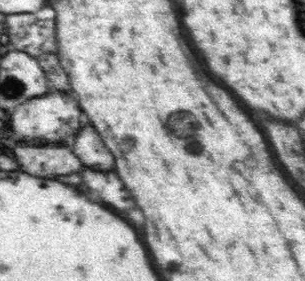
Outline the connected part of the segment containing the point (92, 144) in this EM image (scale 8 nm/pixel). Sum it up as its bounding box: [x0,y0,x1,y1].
[69,124,115,170]

